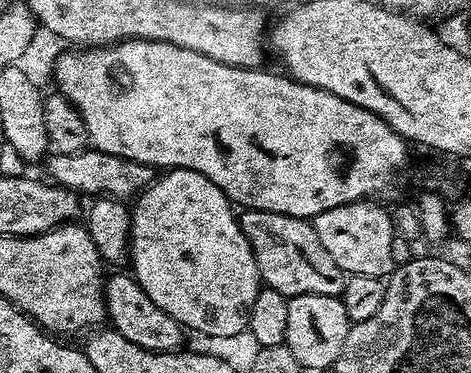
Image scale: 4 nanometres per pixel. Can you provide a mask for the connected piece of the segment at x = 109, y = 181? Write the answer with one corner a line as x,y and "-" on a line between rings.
87,147
76,155
56,153
47,156
44,161
45,165
47,173
45,176
63,189
73,189
79,195
85,195
85,193
105,195
123,203
137,198
156,177
155,170
149,165
141,165
132,159
124,159
120,155
105,153
93,147

